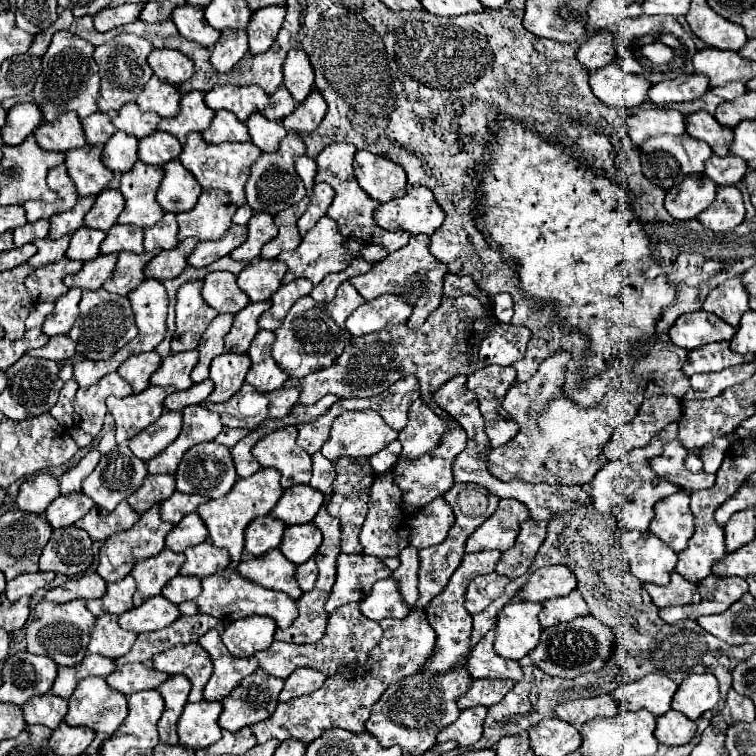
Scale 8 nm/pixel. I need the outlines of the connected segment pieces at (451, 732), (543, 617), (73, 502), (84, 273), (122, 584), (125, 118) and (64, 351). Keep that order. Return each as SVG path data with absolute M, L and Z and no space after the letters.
M472 707L472 709L464 709L458 717L456 723L444 727L440 733L438 733L438 741L444 743L444 741L450 741L454 739L458 745L462 747L470 747L474 745L480 735L482 735L482 721L486 717L488 709L486 707Z
M572 591L570 597L558 597L558 599L542 603L542 605L544 605L544 609L538 617L542 629L558 625L562 621L572 621L576 617L588 615L588 605L578 591Z
M72 493L72 495L60 495L56 497L48 509L44 511L48 523L54 529L70 527L78 519L82 519L90 509L94 507L94 501L90 501L84 493Z
M110 253L110 255L98 255L94 261L84 263L82 271L78 275L68 275L64 279L66 287L78 287L78 289L90 289L96 291L100 287L104 287L104 283L114 275L116 269L116 261L118 255Z
M128 575L116 583L108 585L108 591L100 599L90 599L88 609L94 617L100 617L104 613L122 615L124 611L132 609L132 595L136 591L136 581Z
M136 103L124 105L124 109L118 111L118 117L114 119L114 127L118 131L124 131L128 135L134 135L138 139L148 137L156 131L160 117L150 111L140 111Z
M54 335L54 337L50 337L50 341L44 347L28 351L30 357L46 357L46 359L52 359L58 363L70 359L74 353L76 353L74 341L68 335Z

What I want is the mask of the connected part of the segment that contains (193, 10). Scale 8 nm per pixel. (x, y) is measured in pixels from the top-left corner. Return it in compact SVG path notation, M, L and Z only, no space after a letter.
M194 5L176 7L172 11L172 21L184 39L198 43L206 49L212 49L212 45L220 37L220 31L212 29L208 21L204 21L204 11L200 7L194 7Z

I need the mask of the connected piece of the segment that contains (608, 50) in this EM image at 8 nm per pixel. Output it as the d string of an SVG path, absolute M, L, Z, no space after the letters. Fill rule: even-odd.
M598 31L594 33L576 53L578 61L592 73L600 67L616 61L616 47L614 47L614 33L612 31Z

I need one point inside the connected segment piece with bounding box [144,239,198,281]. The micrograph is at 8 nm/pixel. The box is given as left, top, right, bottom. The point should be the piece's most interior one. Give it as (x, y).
(169, 264)

